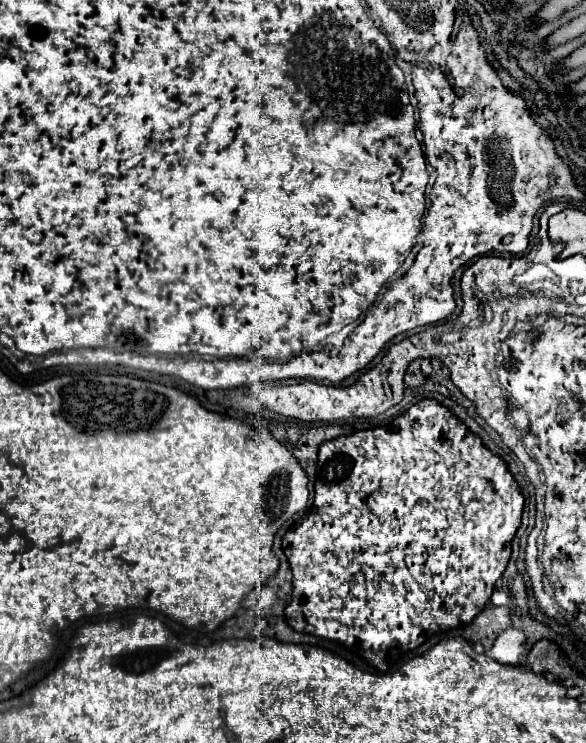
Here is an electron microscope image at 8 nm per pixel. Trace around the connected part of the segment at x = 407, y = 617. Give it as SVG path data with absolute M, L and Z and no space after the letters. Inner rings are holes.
M420 400L402 416L394 418L388 426L368 428L368 430L354 432L350 436L340 436L324 442L318 452L318 476L314 488L316 494L314 494L312 508L282 538L282 550L294 574L292 602L284 610L286 624L296 632L314 634L338 642L352 652L362 652L364 660L376 670L390 668L402 652L414 650L420 644L424 644L430 638L430 628L432 634L440 634L440 632L466 626L476 618L480 608L484 608L486 602L490 600L494 584L502 576L510 560L510 552L512 552L510 544L520 526L520 516L524 506L524 498L518 490L518 484L508 472L504 460L494 456L486 446L482 446L482 440L474 436L448 408L444 408L436 400Z

